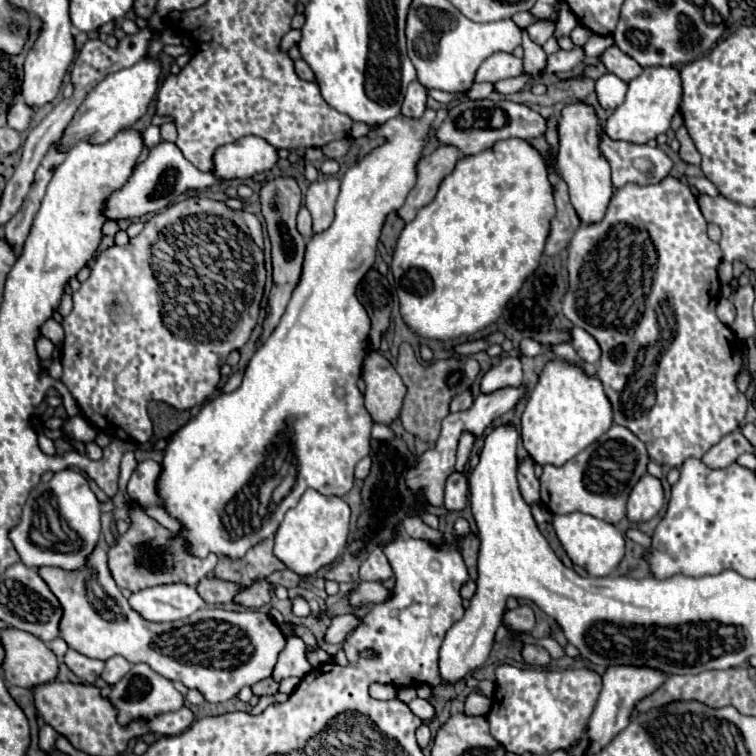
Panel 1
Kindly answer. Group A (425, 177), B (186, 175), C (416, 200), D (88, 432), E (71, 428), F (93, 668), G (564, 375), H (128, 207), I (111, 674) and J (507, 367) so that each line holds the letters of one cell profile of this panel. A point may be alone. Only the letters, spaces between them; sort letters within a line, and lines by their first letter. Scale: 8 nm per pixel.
A C
B H
D E
F
G
I
J

